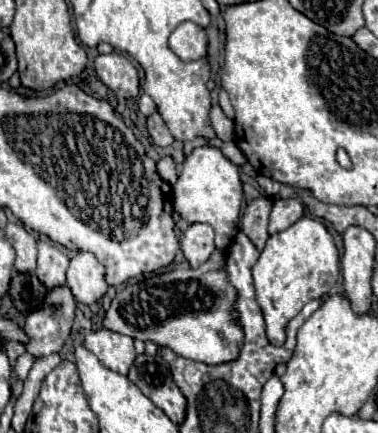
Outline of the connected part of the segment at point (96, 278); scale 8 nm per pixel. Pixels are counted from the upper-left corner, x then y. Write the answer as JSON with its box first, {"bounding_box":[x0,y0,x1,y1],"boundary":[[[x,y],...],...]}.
{"bounding_box":[68,252,108,306],"boundary":[[[78,252],[70,260],[68,288],[72,290],[72,294],[74,294],[74,298],[78,302],[90,306],[90,304],[98,302],[106,294],[106,290],[108,290],[104,274],[106,274],[106,270],[96,260],[94,254]]]}

